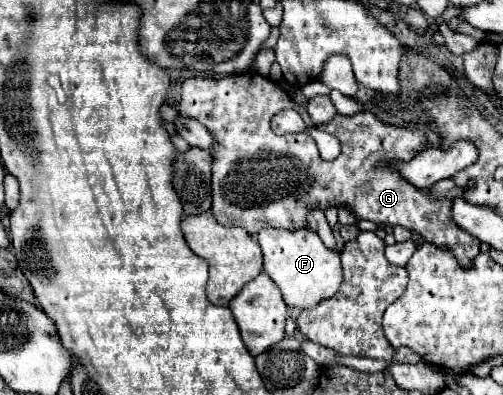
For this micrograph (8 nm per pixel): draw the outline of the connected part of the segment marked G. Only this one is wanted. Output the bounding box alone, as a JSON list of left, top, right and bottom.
[178,72,480,268]

